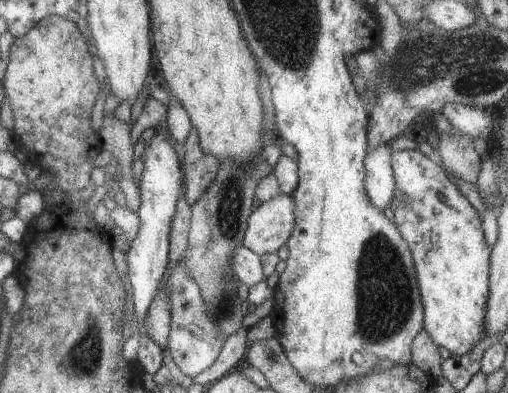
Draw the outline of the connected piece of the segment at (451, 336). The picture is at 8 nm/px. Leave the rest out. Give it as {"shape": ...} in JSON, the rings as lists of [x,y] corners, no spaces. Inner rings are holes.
{"shape":[[[419,150],[391,151],[391,167],[394,177],[393,196],[389,205],[392,224],[400,232],[412,256],[423,308],[423,329],[434,344],[446,348],[452,356],[462,356],[485,337],[484,312],[488,298],[491,248],[484,240],[480,216],[448,180],[444,169]]]}

